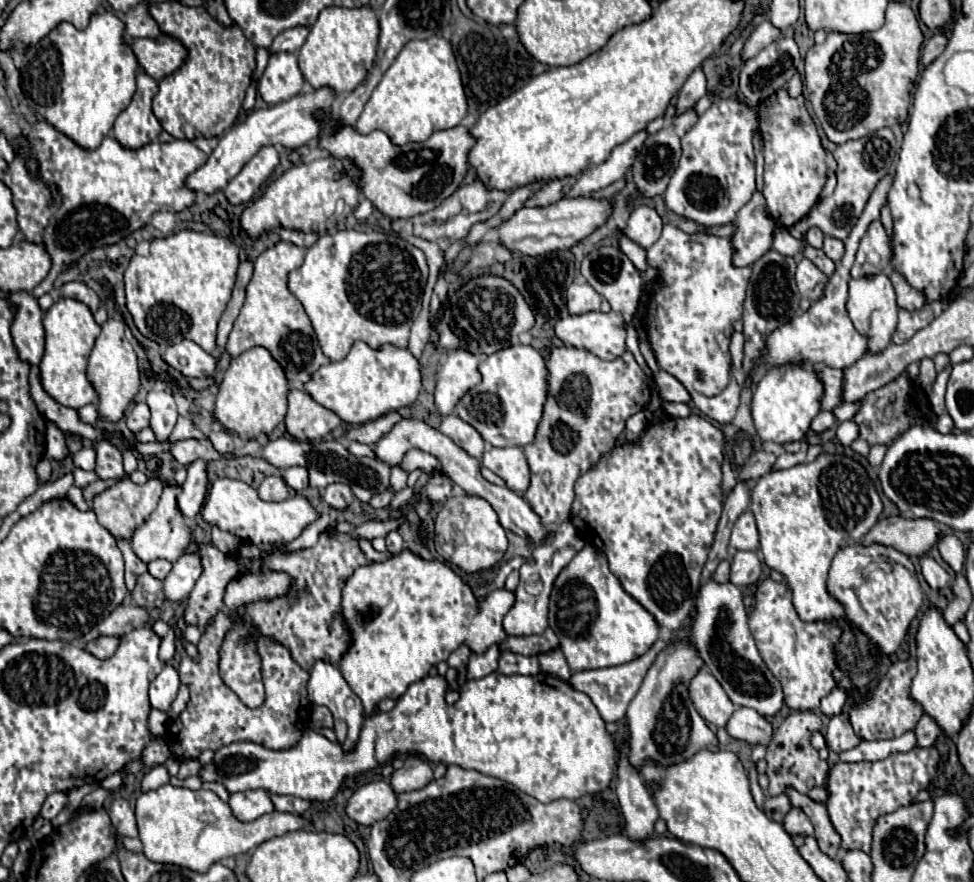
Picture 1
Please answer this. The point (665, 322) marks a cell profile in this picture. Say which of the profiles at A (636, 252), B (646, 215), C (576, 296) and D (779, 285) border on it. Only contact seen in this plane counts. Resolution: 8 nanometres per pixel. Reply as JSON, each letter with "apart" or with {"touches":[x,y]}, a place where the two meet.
{"A":{"touches":[646,258]},"B":{"touches":[658,238]},"C":"apart","D":{"touches":[745,292]}}

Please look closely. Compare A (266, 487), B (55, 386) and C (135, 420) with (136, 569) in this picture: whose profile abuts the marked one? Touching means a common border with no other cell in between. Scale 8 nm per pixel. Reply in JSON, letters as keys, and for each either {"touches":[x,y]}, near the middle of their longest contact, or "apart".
{"A":"apart","B":"apart","C":"apart"}

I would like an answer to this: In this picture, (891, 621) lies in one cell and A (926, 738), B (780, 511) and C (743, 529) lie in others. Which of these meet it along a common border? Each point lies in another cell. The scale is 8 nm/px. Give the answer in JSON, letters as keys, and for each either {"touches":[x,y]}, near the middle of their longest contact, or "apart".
{"A":"apart","B":{"touches":[827,577]},"C":"apart"}

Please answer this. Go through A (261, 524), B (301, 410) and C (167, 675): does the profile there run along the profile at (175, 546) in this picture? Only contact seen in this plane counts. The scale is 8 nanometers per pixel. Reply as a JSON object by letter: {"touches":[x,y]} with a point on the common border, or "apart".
{"A":"apart","B":"apart","C":"apart"}

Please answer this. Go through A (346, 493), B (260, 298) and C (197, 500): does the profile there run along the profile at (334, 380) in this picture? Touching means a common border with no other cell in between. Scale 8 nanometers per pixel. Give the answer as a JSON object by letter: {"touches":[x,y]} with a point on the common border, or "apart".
{"A":"apart","B":{"touches":[315,372]},"C":"apart"}

